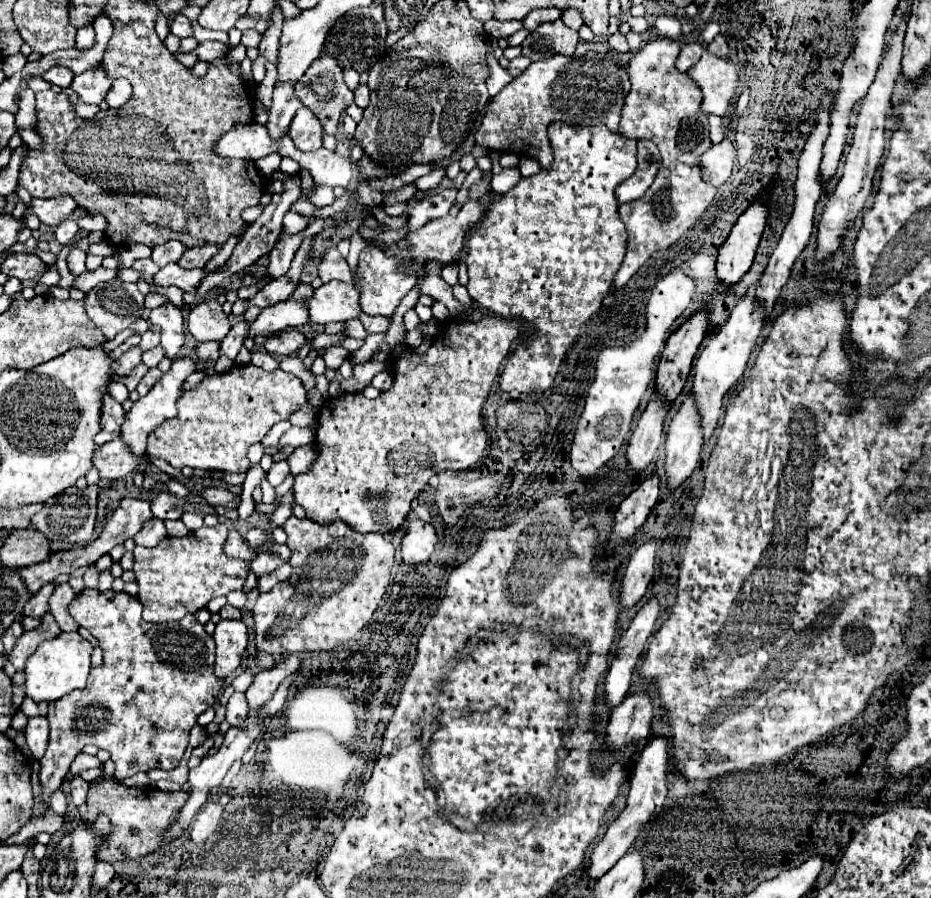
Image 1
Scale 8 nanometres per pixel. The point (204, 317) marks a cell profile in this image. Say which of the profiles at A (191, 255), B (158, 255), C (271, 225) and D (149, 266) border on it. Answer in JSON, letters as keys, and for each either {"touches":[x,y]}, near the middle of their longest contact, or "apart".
{"A":"apart","B":"apart","C":{"touches":[198,302]},"D":"apart"}

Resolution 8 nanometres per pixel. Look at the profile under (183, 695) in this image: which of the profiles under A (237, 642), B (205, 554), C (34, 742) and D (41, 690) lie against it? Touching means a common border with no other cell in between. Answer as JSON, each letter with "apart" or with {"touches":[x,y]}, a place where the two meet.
{"A":{"touches":[214,659]},"B":{"touches":[158,622]},"C":{"touches":[48,737]},"D":{"touches":[73,690]}}

